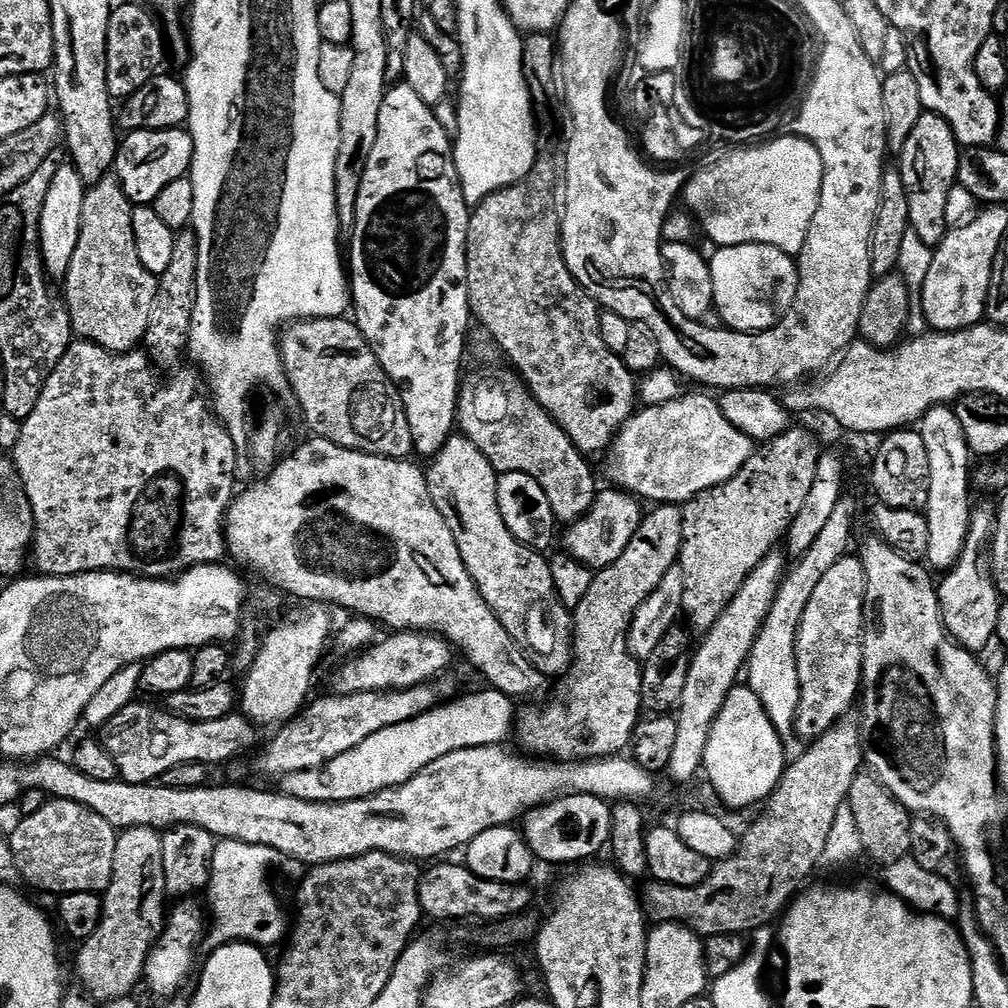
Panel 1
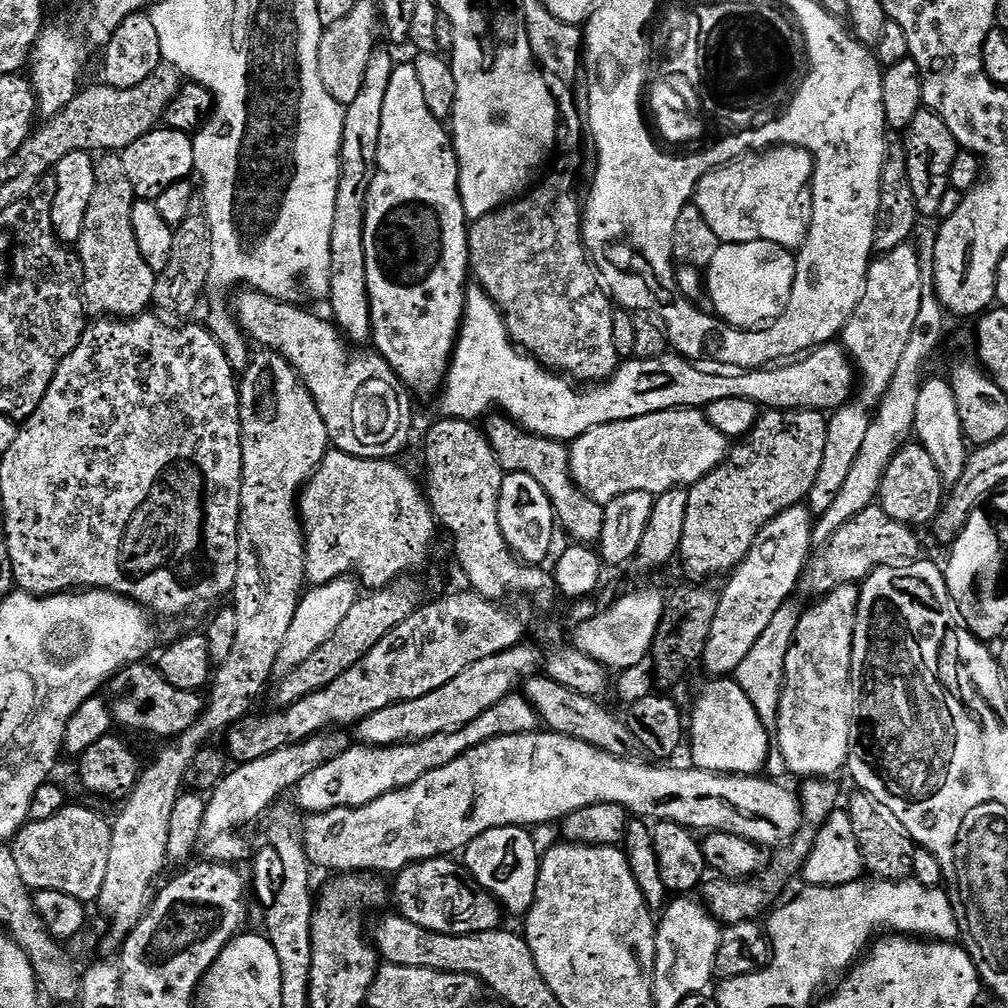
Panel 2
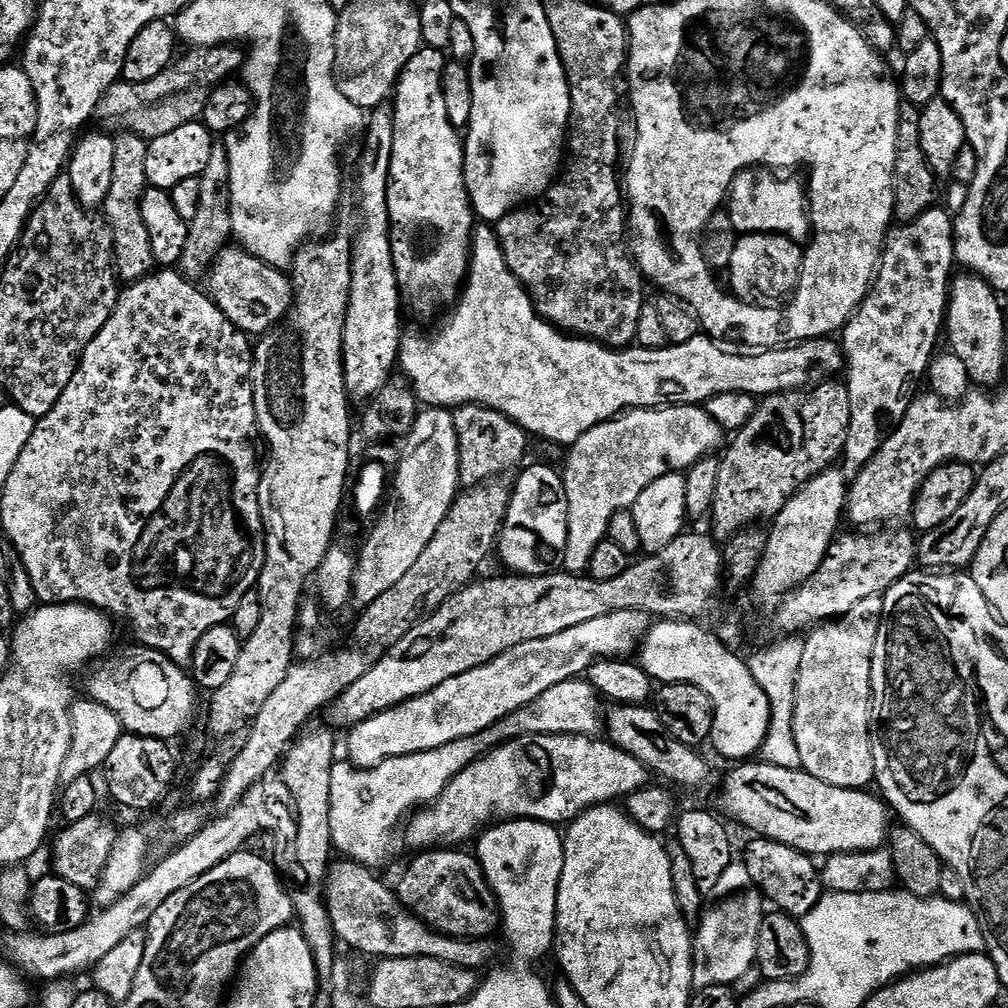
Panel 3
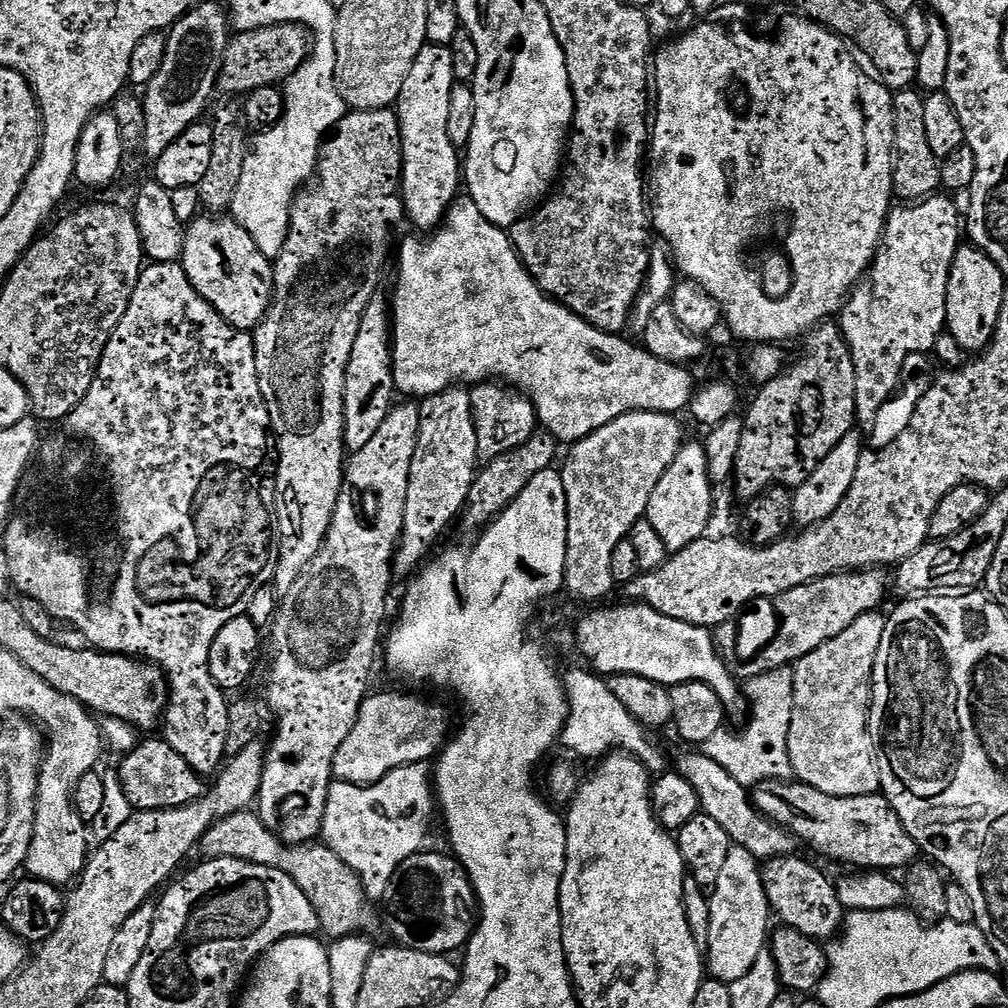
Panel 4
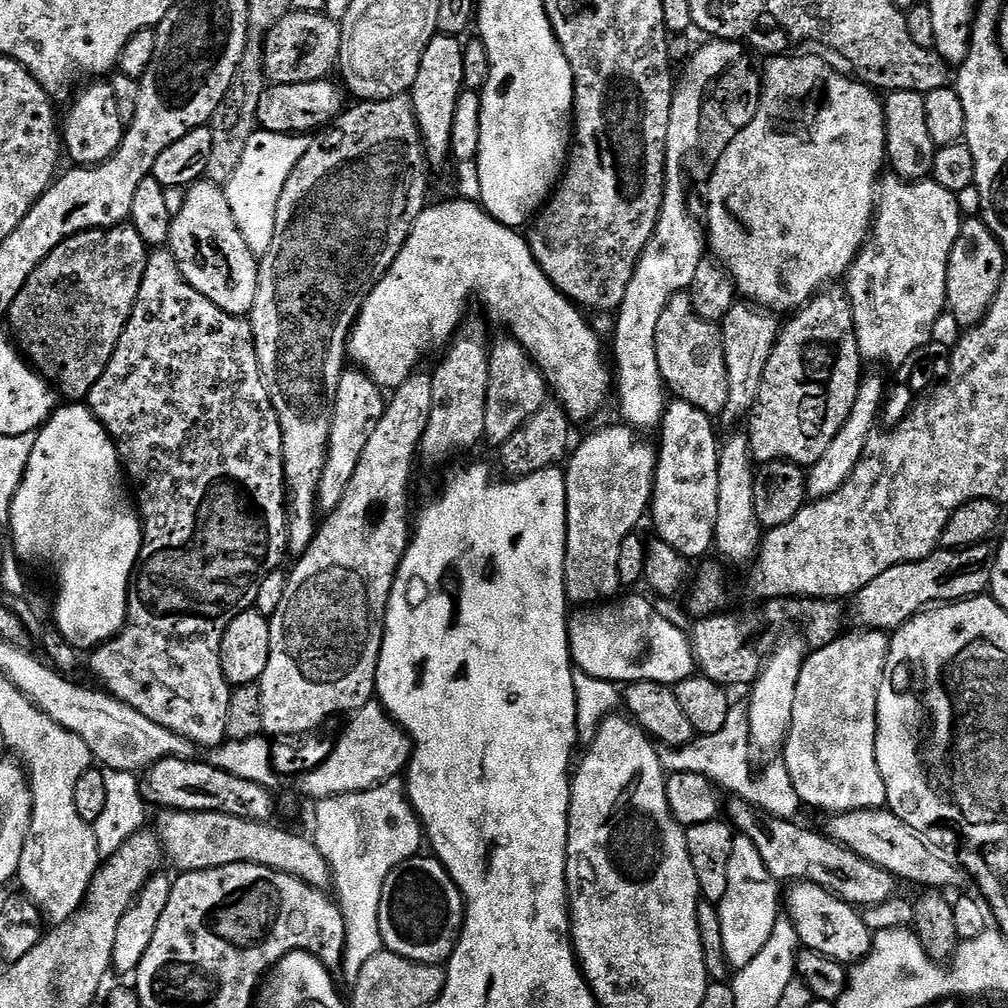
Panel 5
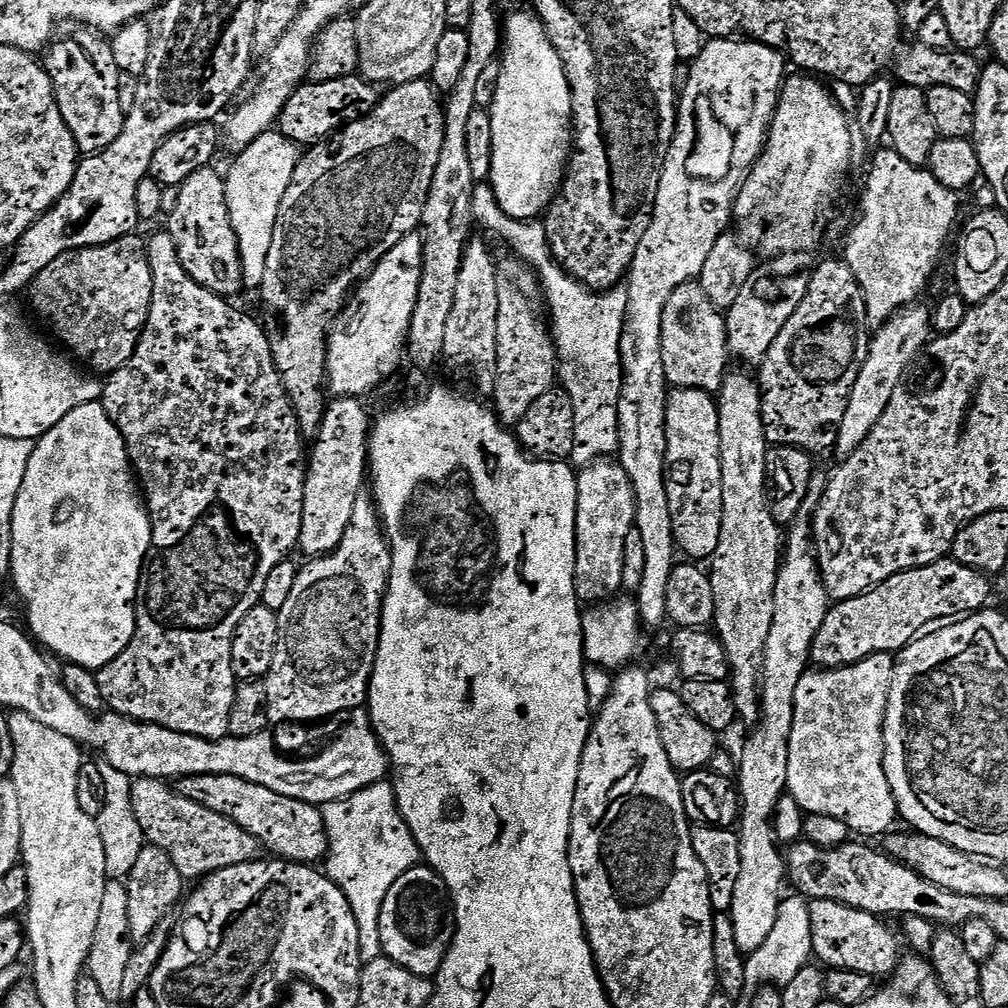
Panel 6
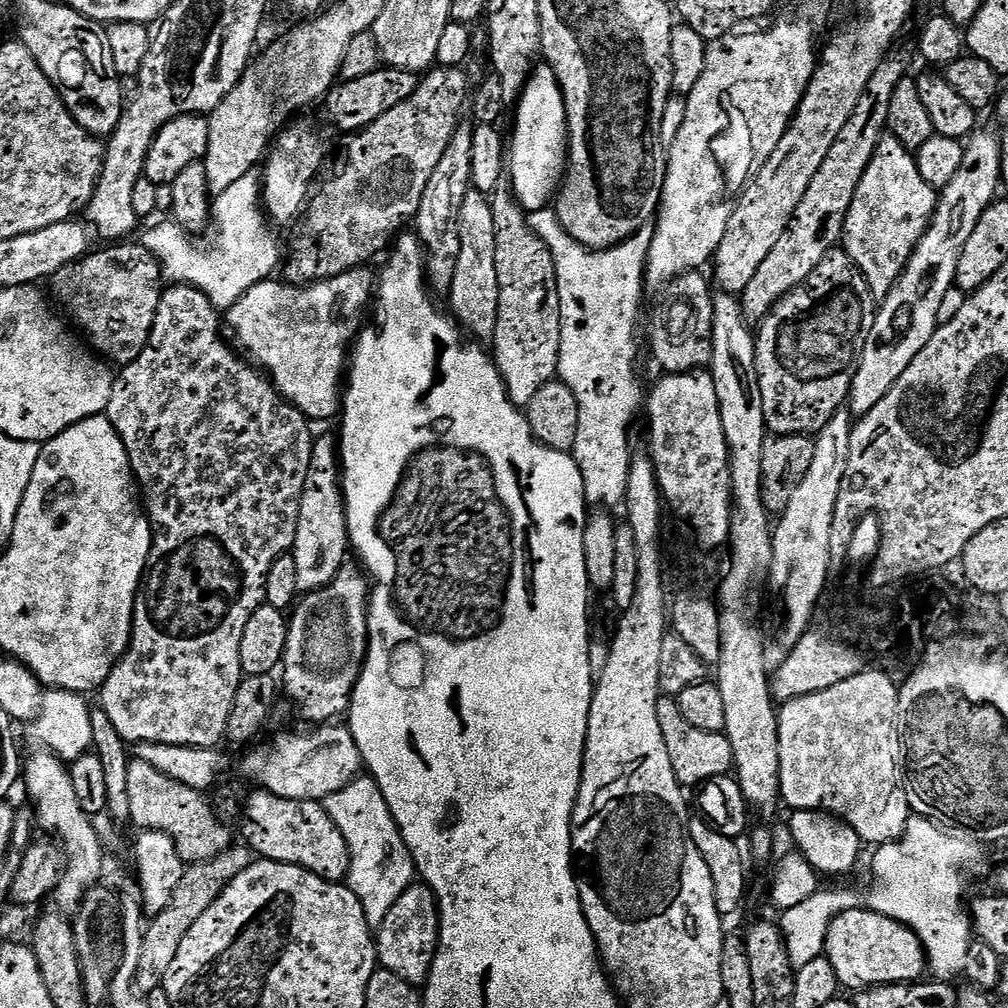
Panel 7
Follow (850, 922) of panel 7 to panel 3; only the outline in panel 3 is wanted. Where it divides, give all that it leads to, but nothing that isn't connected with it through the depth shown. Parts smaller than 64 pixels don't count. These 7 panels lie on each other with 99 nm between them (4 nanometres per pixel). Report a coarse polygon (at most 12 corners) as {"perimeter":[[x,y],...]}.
{"perimeter":[[765,838],[742,856],[775,907],[802,918],[822,895],[813,857]]}

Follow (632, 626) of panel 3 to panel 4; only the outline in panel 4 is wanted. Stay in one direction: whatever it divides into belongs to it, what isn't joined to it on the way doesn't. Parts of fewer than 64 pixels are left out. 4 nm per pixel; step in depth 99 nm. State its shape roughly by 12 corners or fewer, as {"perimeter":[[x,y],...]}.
{"perimeter":[[416,696],[364,697],[334,754],[342,784],[371,786],[445,747],[448,716]]}

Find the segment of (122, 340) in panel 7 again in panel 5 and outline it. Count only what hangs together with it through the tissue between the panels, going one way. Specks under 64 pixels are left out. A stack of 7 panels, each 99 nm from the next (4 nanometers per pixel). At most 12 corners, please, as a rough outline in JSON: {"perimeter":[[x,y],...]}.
{"perimeter":[[131,226],[66,238],[6,317],[65,401],[102,378],[149,245]]}

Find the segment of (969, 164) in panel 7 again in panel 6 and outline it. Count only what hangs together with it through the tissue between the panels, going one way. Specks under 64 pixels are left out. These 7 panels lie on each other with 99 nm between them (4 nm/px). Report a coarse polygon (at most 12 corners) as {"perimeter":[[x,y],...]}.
{"perimeter":[[920,302],[875,329],[834,449],[866,442],[929,343]]}

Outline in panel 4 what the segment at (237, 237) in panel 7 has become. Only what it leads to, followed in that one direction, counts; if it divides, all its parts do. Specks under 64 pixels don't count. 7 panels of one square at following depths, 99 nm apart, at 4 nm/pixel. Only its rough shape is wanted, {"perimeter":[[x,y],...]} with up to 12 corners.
{"perimeter":[[309,58],[246,154],[231,215],[274,258],[330,124],[331,59]]}

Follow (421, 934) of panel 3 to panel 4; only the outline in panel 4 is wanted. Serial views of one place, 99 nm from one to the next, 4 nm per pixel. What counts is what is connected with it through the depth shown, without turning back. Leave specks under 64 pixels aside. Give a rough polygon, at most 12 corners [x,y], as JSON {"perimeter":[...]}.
{"perimeter":[[255,811],[198,845],[209,861],[282,870],[329,938],[371,934],[363,883],[324,842],[283,844]]}

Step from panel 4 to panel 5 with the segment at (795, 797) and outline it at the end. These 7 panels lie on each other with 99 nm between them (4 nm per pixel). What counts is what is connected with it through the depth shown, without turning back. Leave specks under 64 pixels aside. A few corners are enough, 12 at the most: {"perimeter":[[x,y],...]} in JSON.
{"perimeter":[[890,810],[827,817],[829,840],[924,890],[966,873]]}

